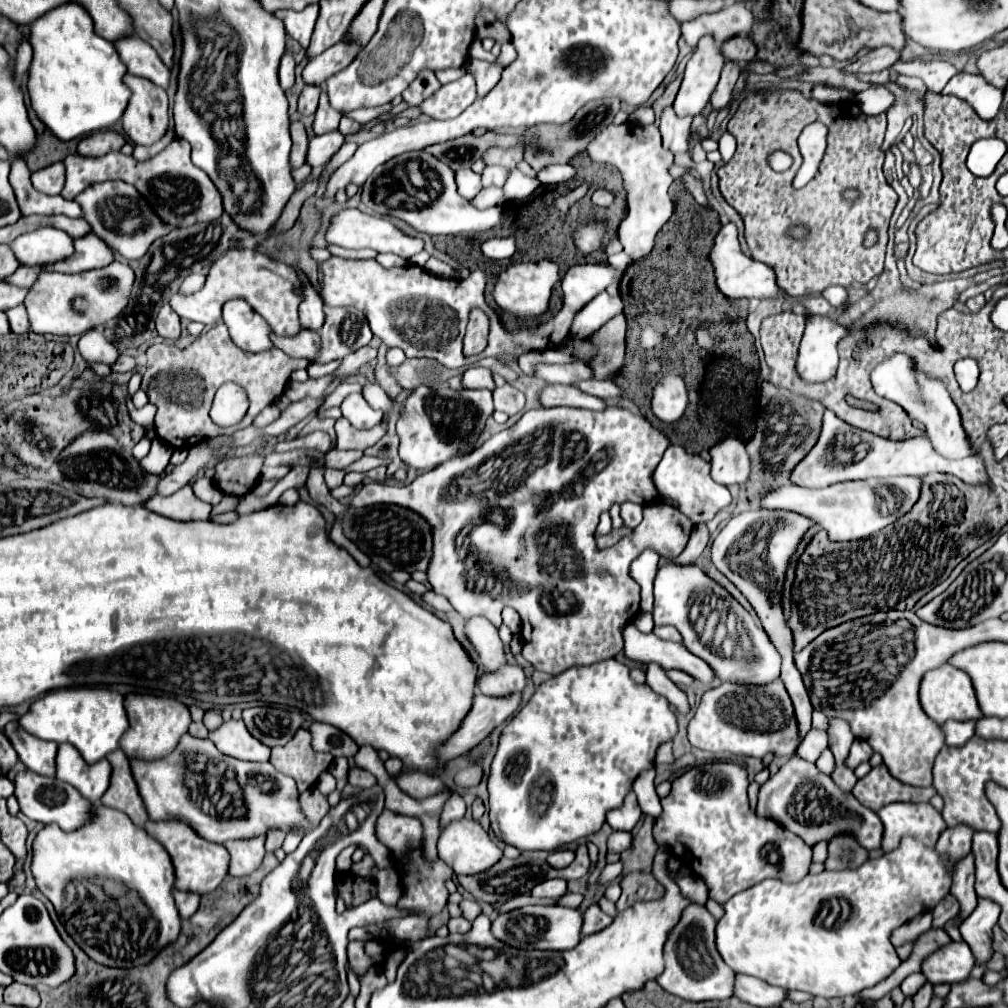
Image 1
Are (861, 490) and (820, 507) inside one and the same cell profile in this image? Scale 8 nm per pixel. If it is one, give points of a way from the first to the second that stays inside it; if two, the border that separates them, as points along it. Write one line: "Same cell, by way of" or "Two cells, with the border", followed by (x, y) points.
Same cell, by way of (841, 508)

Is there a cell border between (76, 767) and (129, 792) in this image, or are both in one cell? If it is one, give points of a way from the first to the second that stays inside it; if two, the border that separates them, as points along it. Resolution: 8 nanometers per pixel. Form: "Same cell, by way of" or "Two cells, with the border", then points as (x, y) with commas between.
Two cells, with the border (100, 802), (105, 791), (110, 787), (111, 782), (112, 765), (107, 758)

